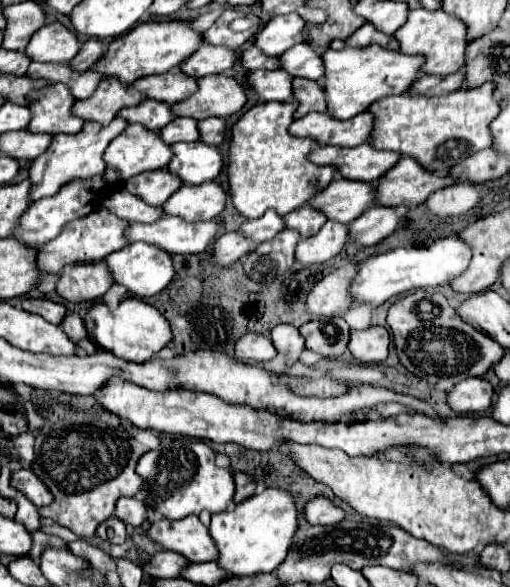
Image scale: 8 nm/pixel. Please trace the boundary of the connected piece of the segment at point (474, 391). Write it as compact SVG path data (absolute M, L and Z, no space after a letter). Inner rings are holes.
M474 377L454 385L448 391L446 403L456 413L486 413L492 405L492 385L486 379Z

